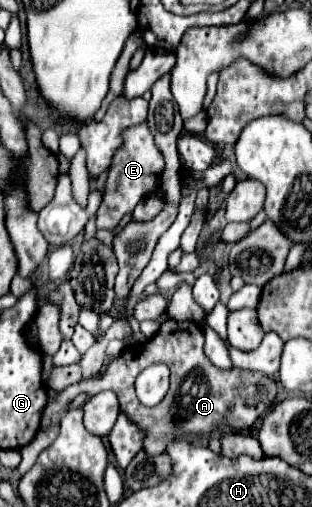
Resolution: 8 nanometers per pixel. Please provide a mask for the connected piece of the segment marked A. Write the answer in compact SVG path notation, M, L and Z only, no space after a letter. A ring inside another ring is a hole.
M165 320L159 328L159 332L143 344L133 344L127 346L119 358L111 360L105 374L101 378L91 378L83 380L77 384L68 386L55 396L55 400L45 408L43 420L41 420L41 430L47 432L53 424L53 416L61 416L67 412L71 400L85 392L88 396L93 396L103 390L113 390L119 398L119 404L123 412L135 420L143 430L145 430L145 452L155 456L163 454L169 440L177 438L179 434L205 434L215 428L235 428L235 430L249 430L255 420L271 406L271 402L277 396L277 382L259 372L253 370L219 370L211 364L211 360L203 352L203 330L199 328L197 322L175 322L175 320ZM153 362L163 362L171 368L171 388L163 402L159 402L153 408L143 406L133 388L133 380L137 374L151 366Z

